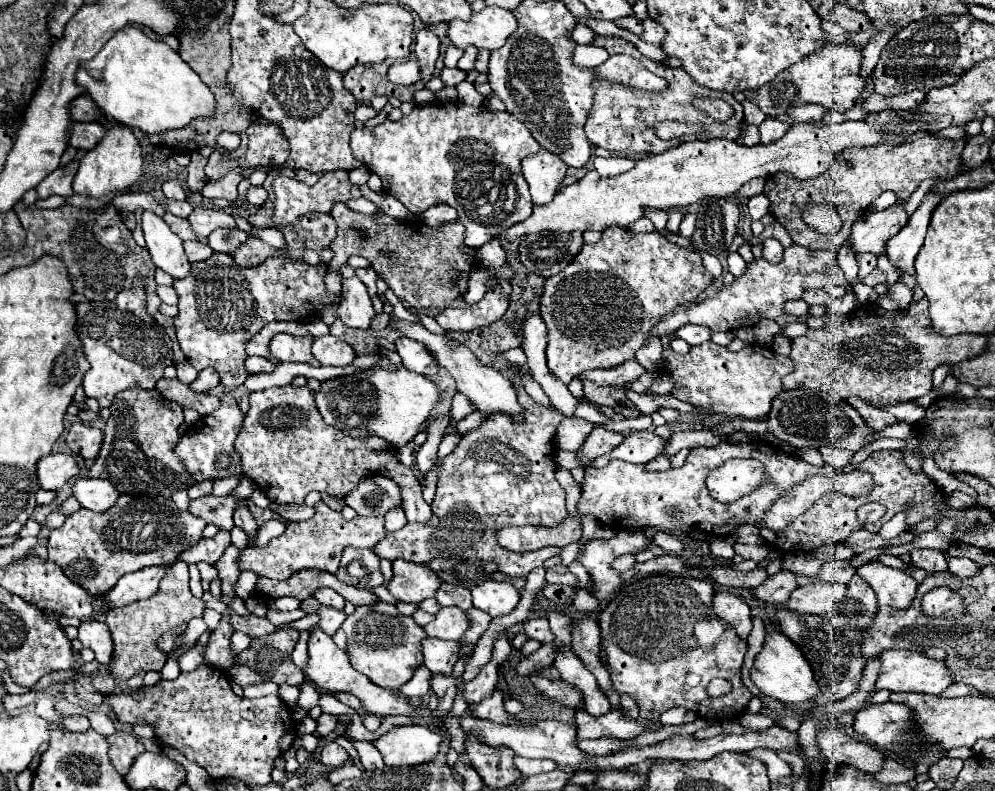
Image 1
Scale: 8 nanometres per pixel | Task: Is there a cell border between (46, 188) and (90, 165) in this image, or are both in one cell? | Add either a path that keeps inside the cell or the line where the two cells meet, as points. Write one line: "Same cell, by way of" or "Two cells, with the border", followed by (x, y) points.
Two cells, with the border (74, 193), (73, 182), (80, 162)

